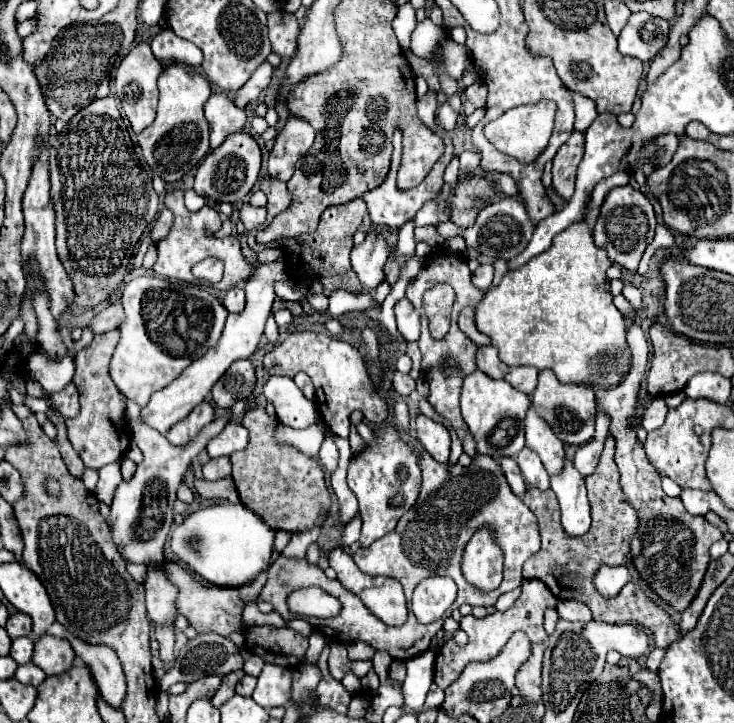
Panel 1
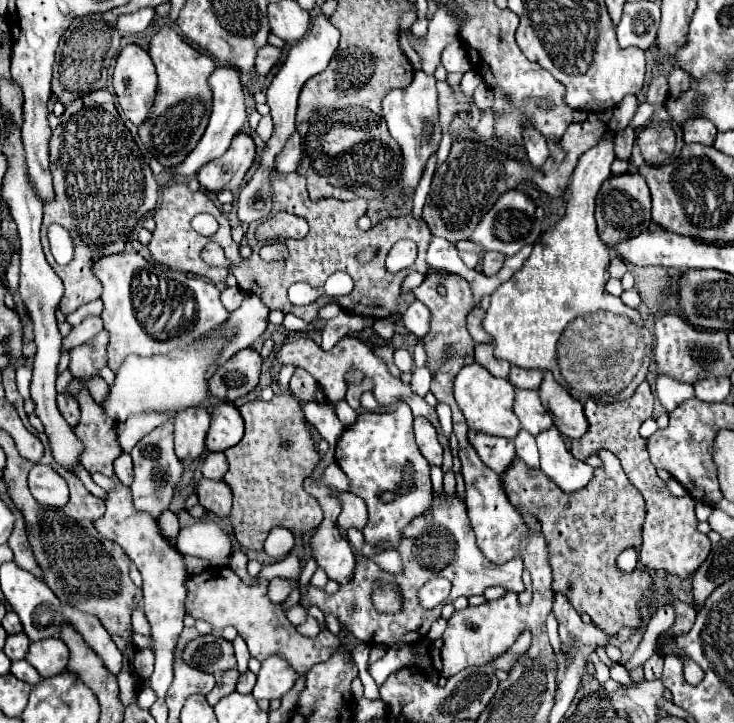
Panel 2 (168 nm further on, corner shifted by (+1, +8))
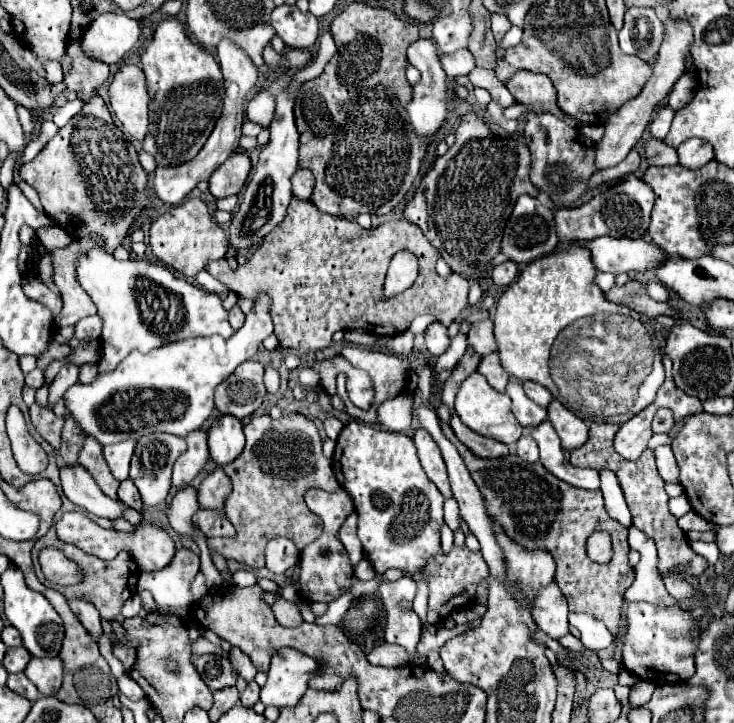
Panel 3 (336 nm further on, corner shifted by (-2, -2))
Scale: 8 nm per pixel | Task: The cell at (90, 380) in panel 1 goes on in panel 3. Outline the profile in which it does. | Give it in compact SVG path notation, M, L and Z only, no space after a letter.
M86 438L84 450L80 452L80 458L78 458L78 464L90 472L90 476L96 480L96 484L100 486L100 490L106 496L116 498L118 482L116 482L116 478L112 478L112 474L106 466L106 460L102 458L102 446L94 438Z

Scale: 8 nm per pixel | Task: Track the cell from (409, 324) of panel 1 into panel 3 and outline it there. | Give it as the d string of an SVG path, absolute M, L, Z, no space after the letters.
M436 322L436 324L428 326L428 330L426 330L426 346L428 346L432 356L440 356L450 348L450 336L448 336L444 324Z

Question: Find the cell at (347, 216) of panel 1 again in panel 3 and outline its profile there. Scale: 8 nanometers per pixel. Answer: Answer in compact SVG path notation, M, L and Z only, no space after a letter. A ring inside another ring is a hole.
M292 198L282 224L264 238L244 266L232 270L222 258L208 262L206 272L238 296L256 300L260 292L266 292L272 298L270 314L280 346L308 354L326 348L336 330L364 328L378 336L396 336L408 330L418 314L434 314L450 326L466 308L468 280L438 276L434 270L436 260L438 252L434 246L408 220L390 220L372 230L364 230L356 220L324 214L312 202ZM400 250L408 250L418 258L418 278L410 290L392 300L382 300L388 264Z

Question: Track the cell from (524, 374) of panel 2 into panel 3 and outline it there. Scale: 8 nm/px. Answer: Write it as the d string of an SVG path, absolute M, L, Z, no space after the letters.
M530 380L528 382L522 382L522 386L524 386L524 392L528 394L530 400L534 400L542 408L548 408L548 404L552 402L552 394L544 386L540 386L536 382L530 382Z

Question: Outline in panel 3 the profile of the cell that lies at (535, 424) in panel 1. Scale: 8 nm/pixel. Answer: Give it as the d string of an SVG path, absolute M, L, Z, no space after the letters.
M510 378L508 386L506 386L506 394L512 400L512 414L516 416L516 420L522 426L534 426L540 424L540 420L546 418L546 410L540 408L538 404L534 404L526 394L524 388L520 384L518 378Z

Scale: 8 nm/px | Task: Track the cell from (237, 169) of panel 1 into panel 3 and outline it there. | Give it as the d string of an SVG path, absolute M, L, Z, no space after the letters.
M236 152L232 154L232 158L228 158L228 162L224 162L224 166L218 166L218 170L214 170L210 182L210 194L214 198L226 198L232 194L238 194L248 178L250 172L250 158L246 152Z

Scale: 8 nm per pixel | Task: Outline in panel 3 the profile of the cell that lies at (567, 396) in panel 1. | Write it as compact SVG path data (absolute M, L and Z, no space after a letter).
M558 400L550 402L548 420L558 432L564 450L580 448L588 440L588 426L578 416L574 416L570 410L566 410Z

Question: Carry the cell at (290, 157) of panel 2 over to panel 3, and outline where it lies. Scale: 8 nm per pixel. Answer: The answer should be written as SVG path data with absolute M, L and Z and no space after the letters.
M298 170L292 176L292 192L294 192L296 198L310 200L312 188L314 188L314 178L312 178L312 172L310 170Z

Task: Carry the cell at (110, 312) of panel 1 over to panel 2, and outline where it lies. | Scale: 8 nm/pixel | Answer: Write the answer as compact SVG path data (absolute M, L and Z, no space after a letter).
M87 316L79 326L73 326L71 334L63 340L63 350L71 350L73 346L91 340L101 330L103 330L101 316Z

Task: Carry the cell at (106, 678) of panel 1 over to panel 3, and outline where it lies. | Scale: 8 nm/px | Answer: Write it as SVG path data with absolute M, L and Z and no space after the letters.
M68 600L70 610L78 616L78 620L84 624L84 628L98 640L102 634L102 626L100 626L100 614L98 610L92 606L92 602L86 600Z

